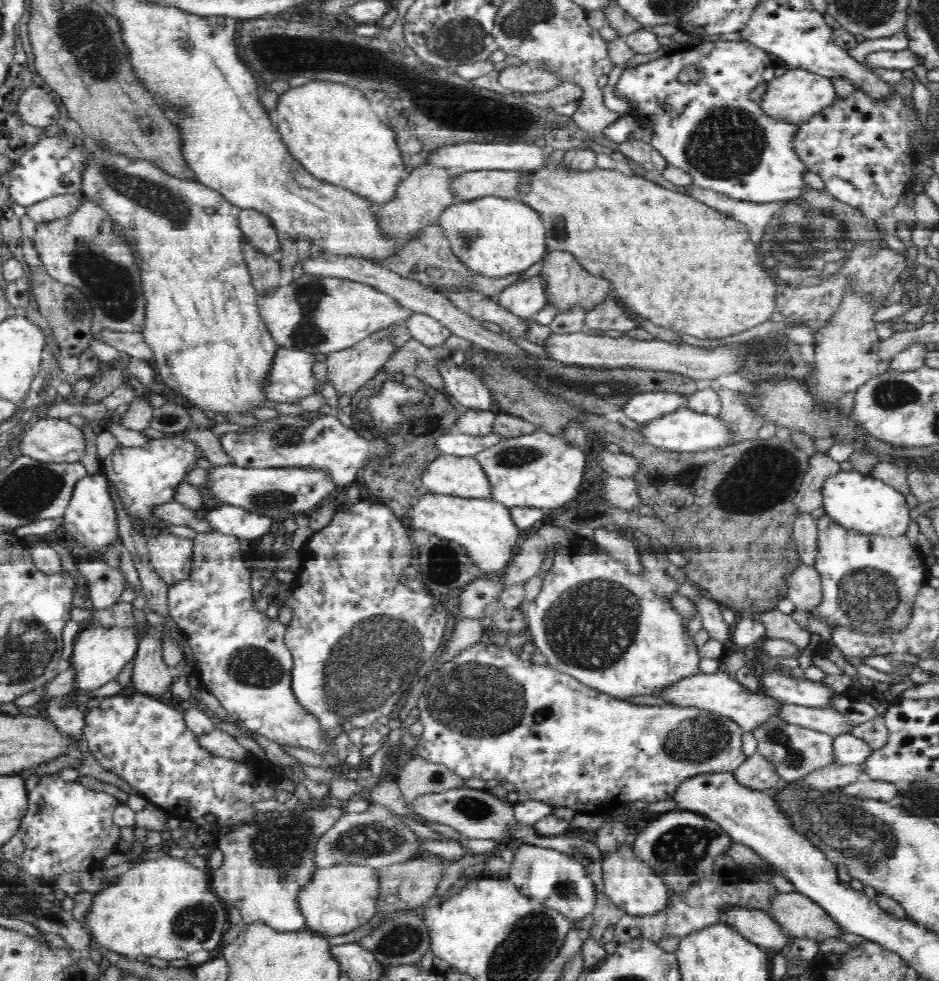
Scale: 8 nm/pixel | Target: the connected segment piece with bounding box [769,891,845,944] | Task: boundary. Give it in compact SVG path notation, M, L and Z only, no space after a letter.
M797 891L780 893L769 912L795 938L810 938L816 944L842 940L845 930L824 908Z

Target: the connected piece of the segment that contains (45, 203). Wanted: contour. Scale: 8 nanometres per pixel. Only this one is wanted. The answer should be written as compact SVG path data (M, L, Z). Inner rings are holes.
M80 193L57 195L42 201L36 201L27 208L29 219L37 226L46 226L53 220L69 216L81 198Z

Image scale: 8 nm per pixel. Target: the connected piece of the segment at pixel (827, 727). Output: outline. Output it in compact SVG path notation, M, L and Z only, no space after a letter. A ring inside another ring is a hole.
M788 703L784 708L784 721L826 732L834 737L851 733L856 728L844 713L830 706L806 707Z

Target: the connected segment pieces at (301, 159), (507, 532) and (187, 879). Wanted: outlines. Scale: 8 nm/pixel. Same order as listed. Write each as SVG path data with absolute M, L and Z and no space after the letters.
M311 81L301 87L292 87L277 100L277 107L270 112L271 122L280 133L284 146L292 158L306 168L308 174L322 183L344 188L377 209L395 202L398 188L411 170L404 166L396 146L393 131L381 122L362 92L340 84Z
M432 493L418 501L407 525L410 530L425 529L430 534L437 534L461 544L483 574L494 572L501 575L518 552L516 544L521 528L512 518L510 507L492 498L465 499Z
M161 854L160 856L139 860L133 864L132 868L126 870L126 872L115 879L113 883L103 886L95 895L91 911L88 912L84 920L87 924L87 930L93 934L97 944L110 951L121 953L126 958L132 960L137 959L138 955L145 955L147 957L156 956L157 958L170 962L176 959L186 959L189 954L196 952L196 950L210 951L221 946L223 944L224 934L226 934L226 931L231 926L228 916L228 908L214 891L209 869L199 870L196 866L190 864L187 858L175 858L170 854Z

